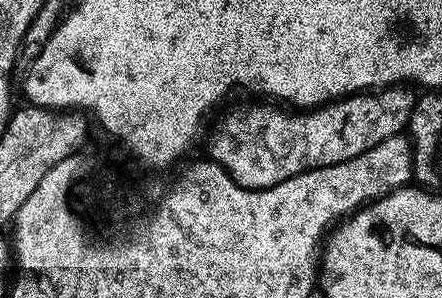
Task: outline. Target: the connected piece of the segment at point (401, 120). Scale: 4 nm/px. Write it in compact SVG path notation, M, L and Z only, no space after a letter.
M399 84L373 92L350 94L347 98L301 112L278 104L242 106L223 116L214 134L209 157L245 190L267 190L297 174L352 160L352 156L368 152L368 148L380 144L380 140L403 133L414 110L416 94L413 92Z

